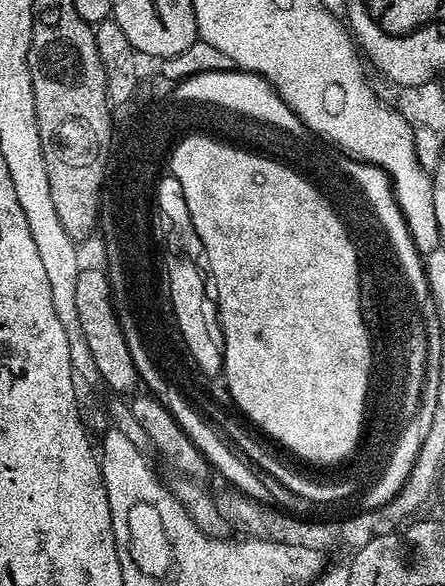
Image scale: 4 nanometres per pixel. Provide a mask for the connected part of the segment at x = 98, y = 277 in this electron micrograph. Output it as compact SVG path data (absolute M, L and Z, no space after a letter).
M84 267L77 278L77 318L81 318L81 334L85 334L85 346L89 346L89 354L93 354L99 380L115 391L112 393L134 393L134 388L139 388L141 384L137 366L134 365L133 355L129 352L129 345L118 320L108 273L102 267L99 268Z

